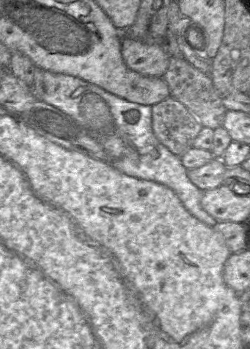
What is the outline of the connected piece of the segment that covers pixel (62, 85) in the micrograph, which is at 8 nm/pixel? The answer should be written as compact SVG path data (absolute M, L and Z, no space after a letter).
M41 68L35 70L32 89L37 100L55 106L71 116L101 144L108 155L108 163L116 170L167 186L175 192L184 207L194 217L211 227L218 223L202 208L203 191L188 178L187 169L182 164L181 157L169 151L154 135L152 106L127 101L78 77L53 73Z

